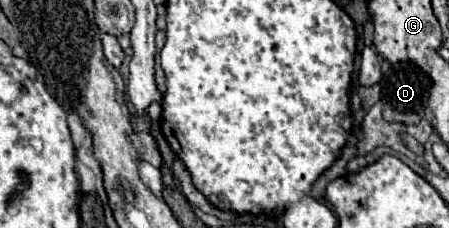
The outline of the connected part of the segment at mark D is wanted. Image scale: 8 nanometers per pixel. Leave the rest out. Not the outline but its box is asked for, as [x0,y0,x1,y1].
[382,64,430,126]

